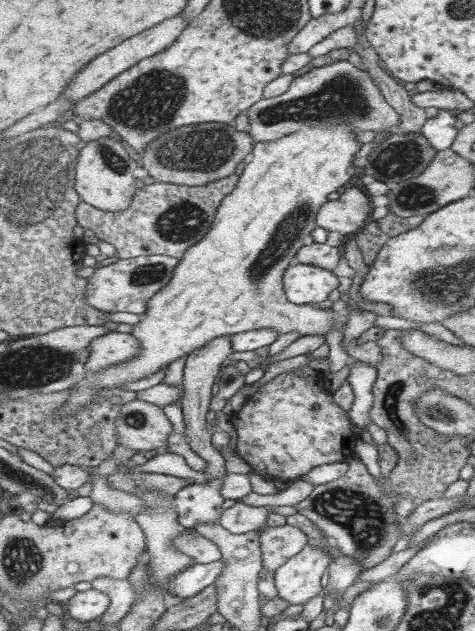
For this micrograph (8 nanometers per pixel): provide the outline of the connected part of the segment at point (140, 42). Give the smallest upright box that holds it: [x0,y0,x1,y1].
[63,17,190,101]

